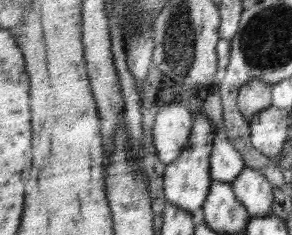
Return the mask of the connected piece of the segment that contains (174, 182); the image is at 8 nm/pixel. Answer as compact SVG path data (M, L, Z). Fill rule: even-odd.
M200 110L194 111L194 114L198 114L198 126L194 126L194 142L190 142L190 150L186 150L186 154L181 154L178 162L165 166L163 189L167 204L196 214L203 213L212 186L212 173L209 171L209 166L212 163L214 132L208 117L202 115Z

